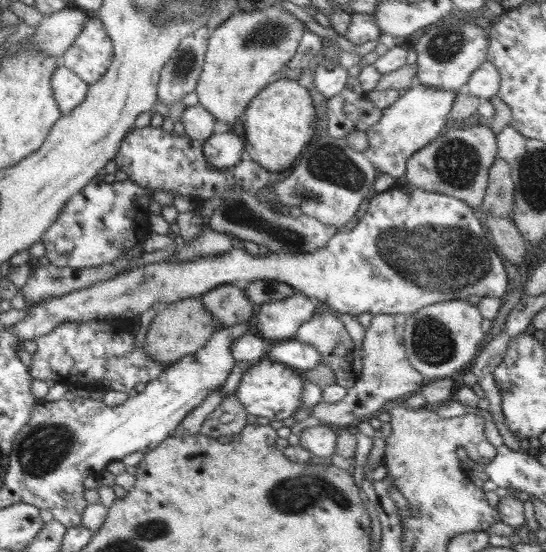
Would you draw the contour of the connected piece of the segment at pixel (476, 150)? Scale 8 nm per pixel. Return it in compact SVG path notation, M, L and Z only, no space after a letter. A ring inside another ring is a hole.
M449 125L440 136L413 153L407 161L407 183L429 192L451 195L473 209L482 207L488 169L497 157L497 135L488 125Z

